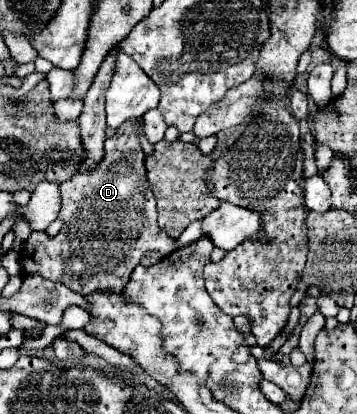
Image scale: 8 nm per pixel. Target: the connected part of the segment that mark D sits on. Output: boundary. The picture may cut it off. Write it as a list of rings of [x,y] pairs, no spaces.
[[[138,119],[140,127],[134,127],[132,121],[124,121],[112,137],[106,139],[106,157],[92,173],[76,173],[72,179],[60,185],[62,193],[62,209],[60,219],[64,219],[64,227],[56,237],[48,237],[46,233],[32,233],[20,251],[22,271],[38,273],[50,281],[60,281],[68,289],[78,295],[90,295],[94,291],[120,291],[126,287],[132,269],[140,263],[146,251],[160,251],[168,255],[176,249],[176,241],[170,239],[156,221],[156,201],[148,185],[144,151],[140,147],[138,135],[142,133],[142,119]]]

